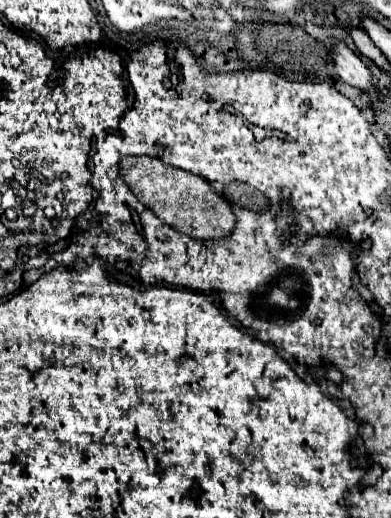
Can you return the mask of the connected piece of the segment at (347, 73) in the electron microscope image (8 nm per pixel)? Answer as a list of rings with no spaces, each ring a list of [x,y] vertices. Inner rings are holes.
[[[338,41],[334,47],[334,63],[336,63],[338,75],[346,83],[350,83],[366,93],[374,87],[374,77],[372,77],[372,71],[368,69],[368,65],[362,63],[362,59],[356,57],[352,53],[352,49],[348,49],[342,41]]]

